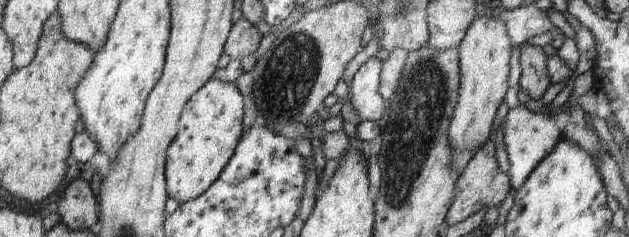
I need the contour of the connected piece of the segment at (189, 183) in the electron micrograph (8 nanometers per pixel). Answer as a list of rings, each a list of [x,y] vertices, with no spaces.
[[[209,79],[181,111],[175,138],[165,153],[166,191],[169,199],[184,203],[203,194],[234,153],[243,132],[244,96],[235,83]]]

